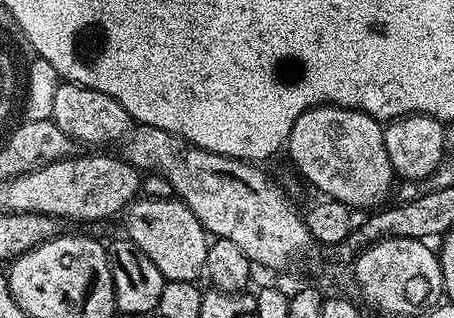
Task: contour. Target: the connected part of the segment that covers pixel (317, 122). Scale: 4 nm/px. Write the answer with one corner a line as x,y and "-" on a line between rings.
320,104
295,118
287,153
301,171
302,178
310,180
322,192
322,197
343,202
350,210
373,210
385,202
389,187
395,181
391,158
387,158
383,146
384,133
382,121
365,112

